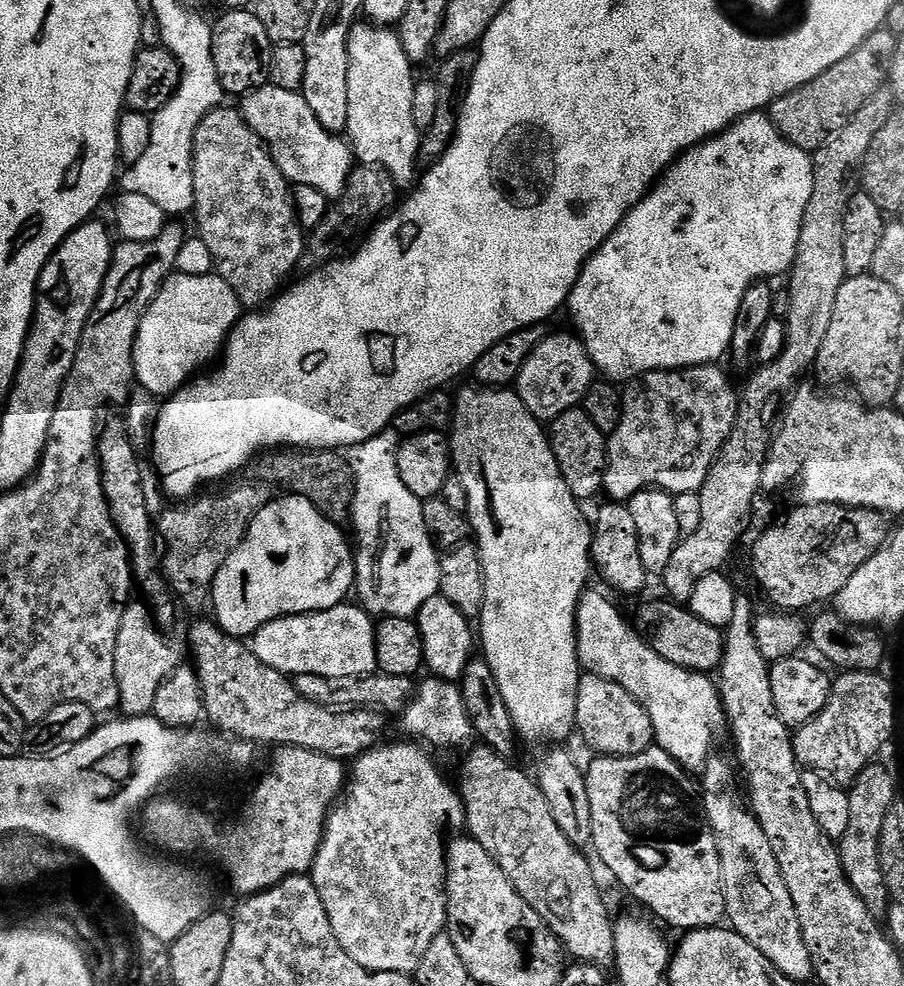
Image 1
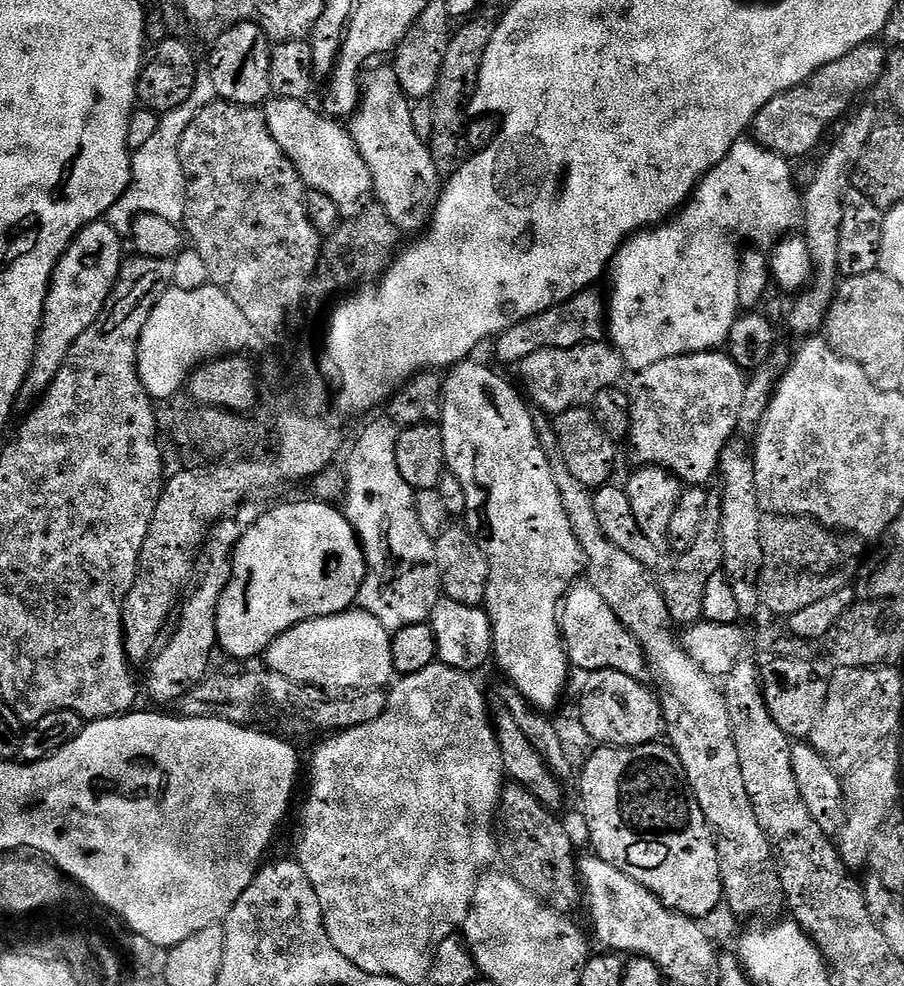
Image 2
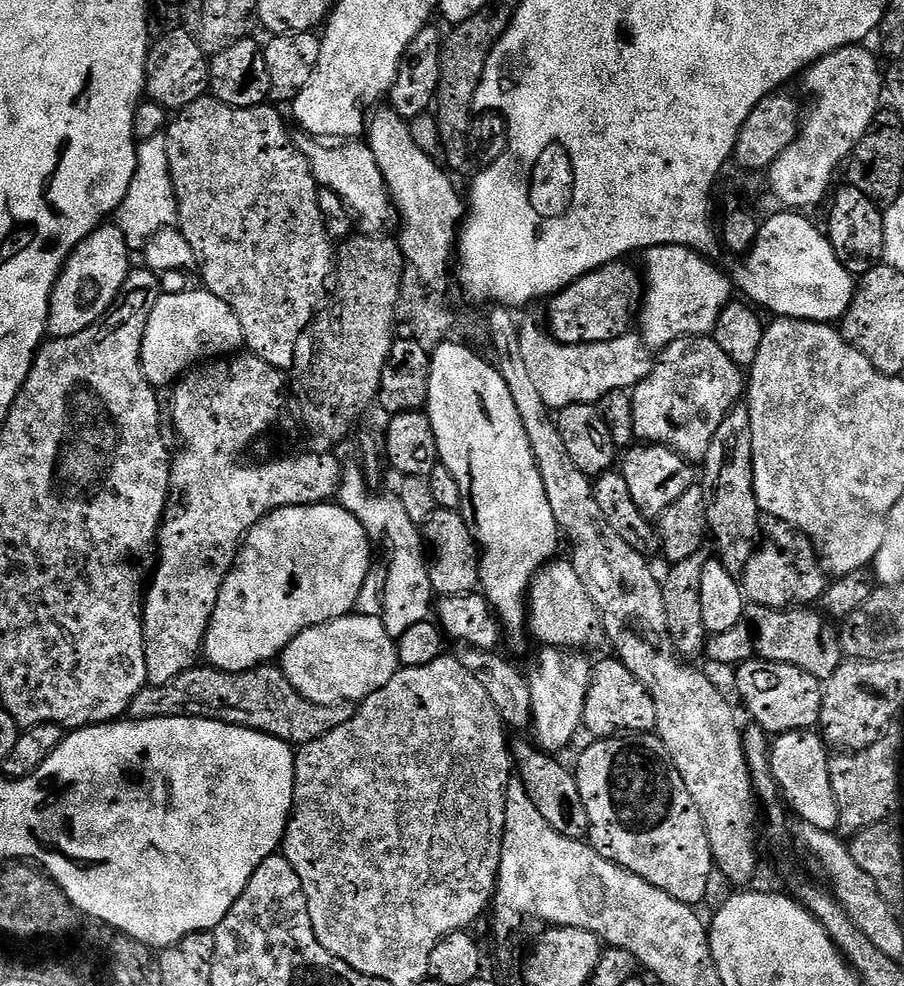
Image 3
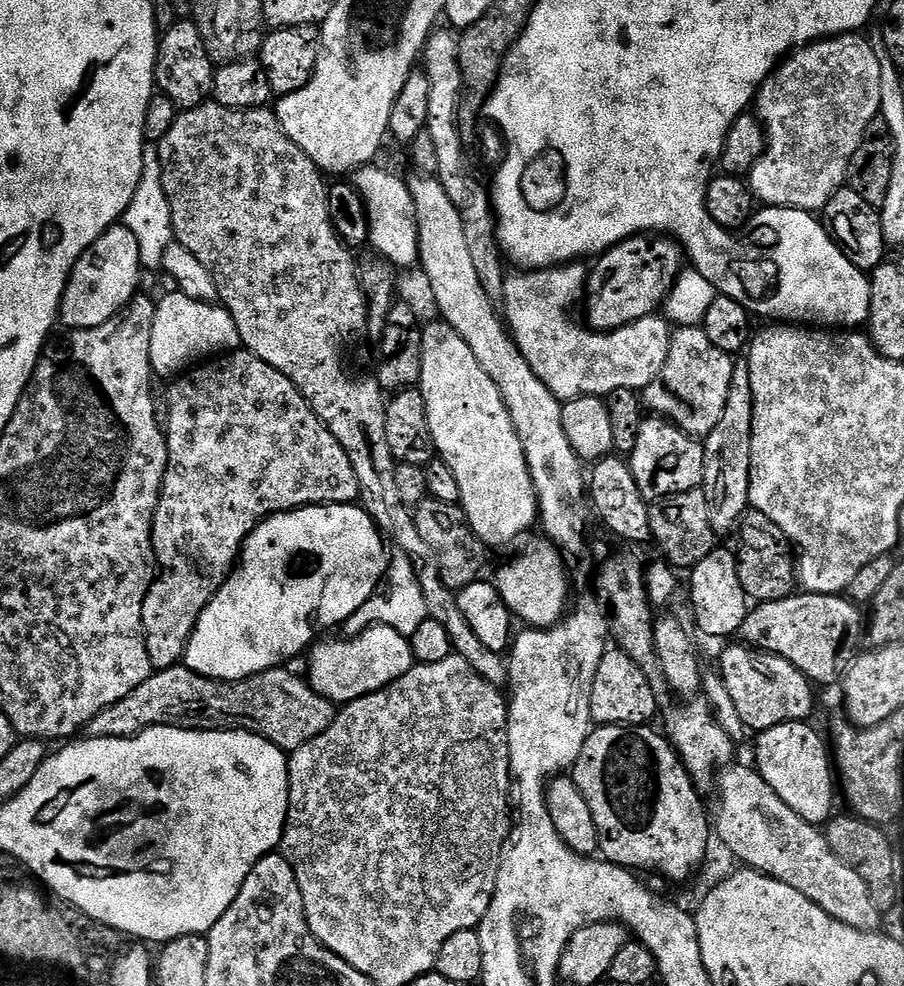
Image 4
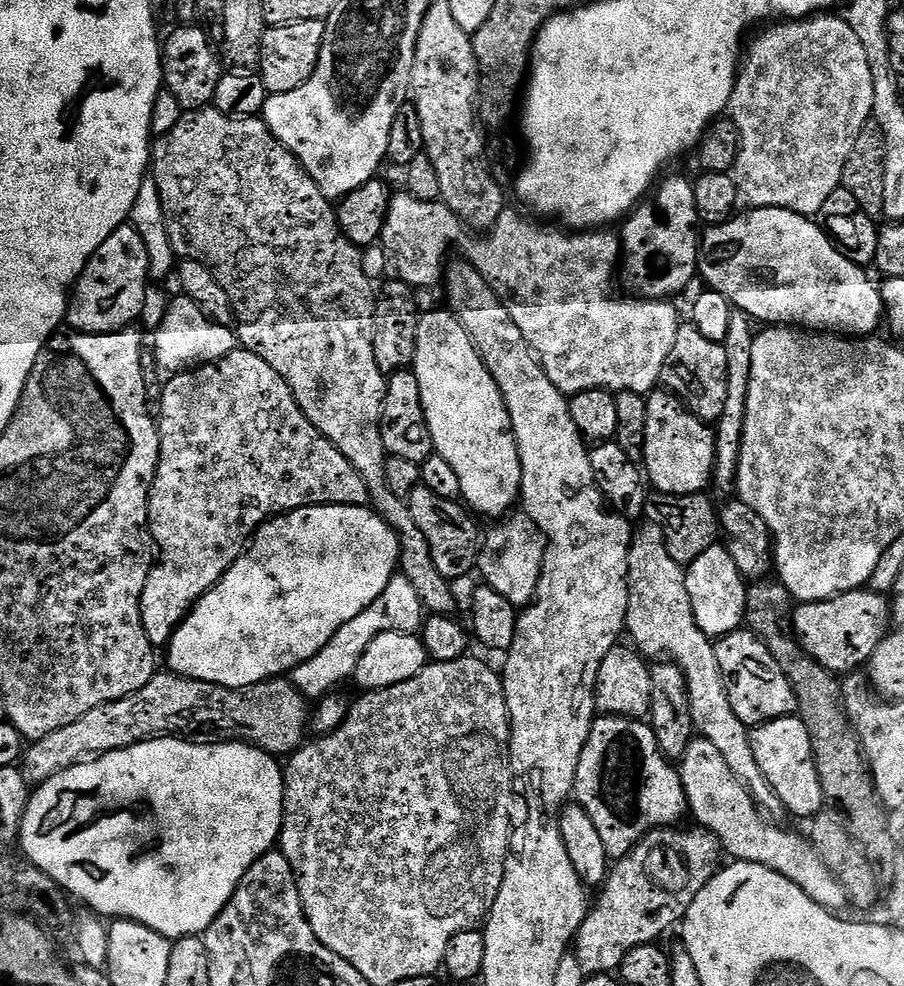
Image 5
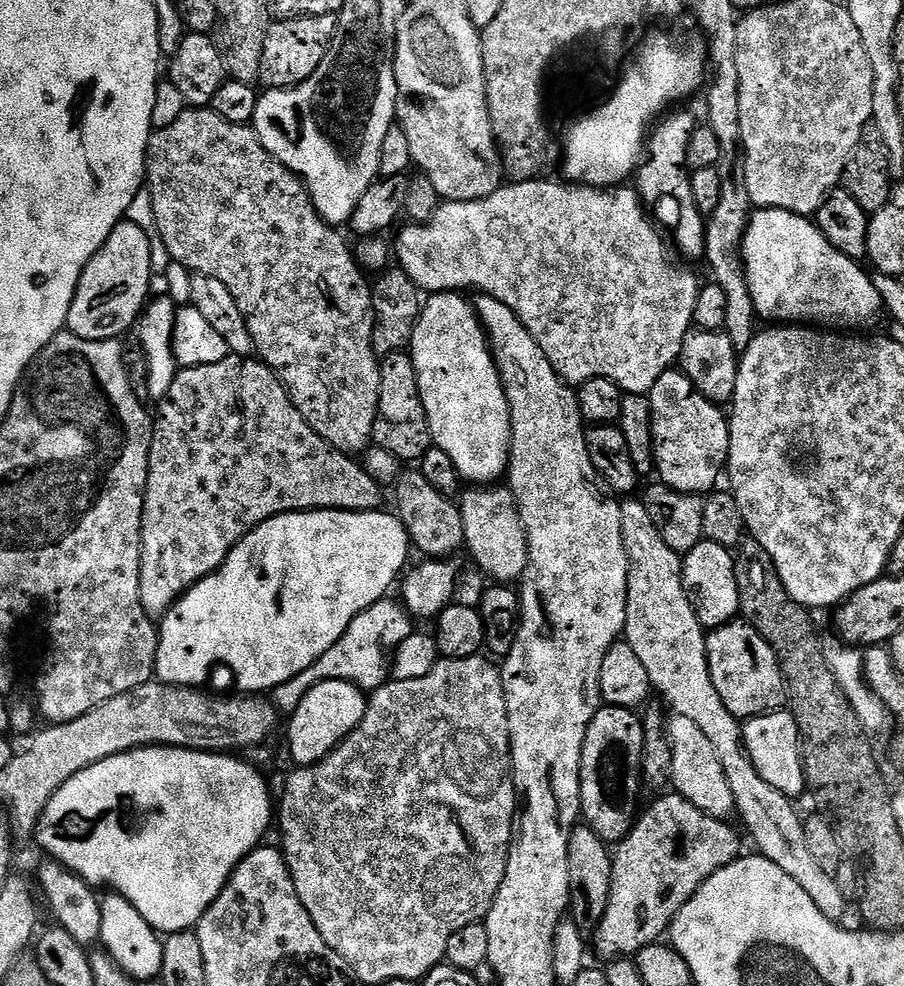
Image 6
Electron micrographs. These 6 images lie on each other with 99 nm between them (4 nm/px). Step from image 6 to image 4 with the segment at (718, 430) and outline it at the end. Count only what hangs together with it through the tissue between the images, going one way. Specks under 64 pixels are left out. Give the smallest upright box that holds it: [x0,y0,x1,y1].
[630,418,704,502]

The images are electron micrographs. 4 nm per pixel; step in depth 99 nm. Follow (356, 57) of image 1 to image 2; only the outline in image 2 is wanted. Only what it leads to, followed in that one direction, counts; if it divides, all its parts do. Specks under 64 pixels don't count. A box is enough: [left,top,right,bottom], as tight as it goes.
[350,66,442,234]

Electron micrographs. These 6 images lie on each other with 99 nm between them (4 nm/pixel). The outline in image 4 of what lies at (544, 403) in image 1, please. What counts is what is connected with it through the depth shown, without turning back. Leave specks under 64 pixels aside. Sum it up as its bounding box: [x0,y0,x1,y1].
[502,262,673,402]

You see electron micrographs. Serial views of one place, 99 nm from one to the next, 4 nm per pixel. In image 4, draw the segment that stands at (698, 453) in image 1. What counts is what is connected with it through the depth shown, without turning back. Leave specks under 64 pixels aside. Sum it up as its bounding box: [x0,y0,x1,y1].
[642,327,733,438]

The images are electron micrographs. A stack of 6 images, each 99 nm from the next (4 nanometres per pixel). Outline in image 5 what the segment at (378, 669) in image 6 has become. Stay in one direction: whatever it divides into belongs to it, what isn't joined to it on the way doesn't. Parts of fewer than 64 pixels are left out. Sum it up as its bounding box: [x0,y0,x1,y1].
[290,574,425,702]

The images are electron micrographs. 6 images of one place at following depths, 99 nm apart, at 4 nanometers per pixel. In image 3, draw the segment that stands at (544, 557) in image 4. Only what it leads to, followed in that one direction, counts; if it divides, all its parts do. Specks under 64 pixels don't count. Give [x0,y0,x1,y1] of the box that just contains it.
[526,558,605,650]

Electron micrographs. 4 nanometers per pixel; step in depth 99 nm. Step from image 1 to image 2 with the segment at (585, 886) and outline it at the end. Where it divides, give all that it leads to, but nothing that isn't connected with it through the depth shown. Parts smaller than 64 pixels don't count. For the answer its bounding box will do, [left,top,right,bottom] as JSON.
[496,783,582,914]

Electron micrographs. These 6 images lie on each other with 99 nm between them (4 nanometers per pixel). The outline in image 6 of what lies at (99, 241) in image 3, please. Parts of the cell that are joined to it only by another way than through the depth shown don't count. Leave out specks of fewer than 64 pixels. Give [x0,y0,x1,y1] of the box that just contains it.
[67,222,150,340]

